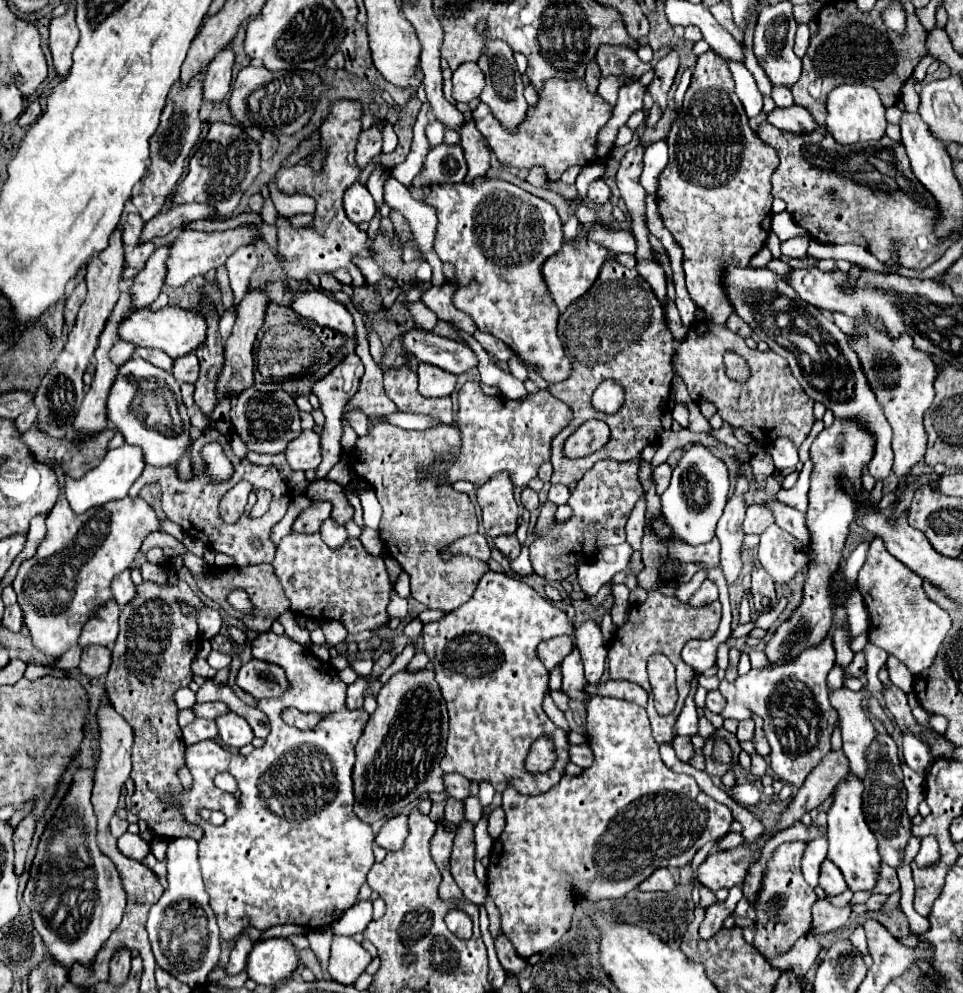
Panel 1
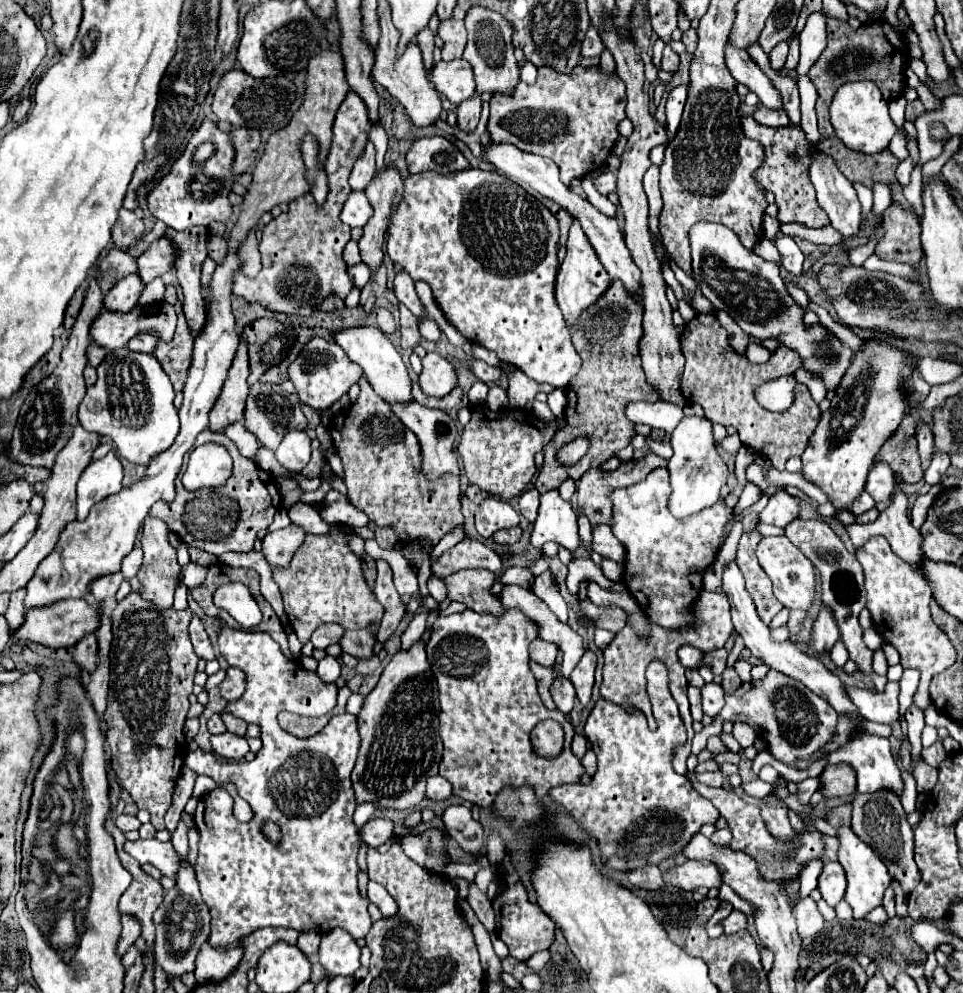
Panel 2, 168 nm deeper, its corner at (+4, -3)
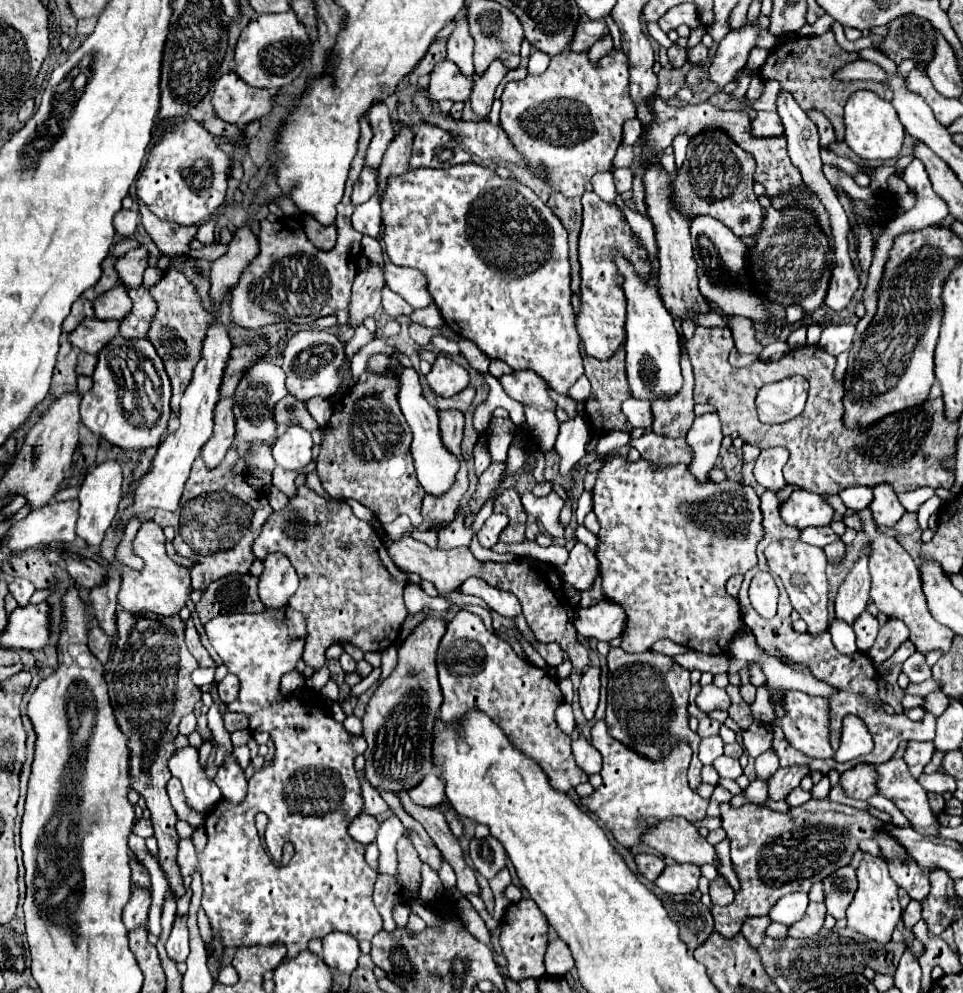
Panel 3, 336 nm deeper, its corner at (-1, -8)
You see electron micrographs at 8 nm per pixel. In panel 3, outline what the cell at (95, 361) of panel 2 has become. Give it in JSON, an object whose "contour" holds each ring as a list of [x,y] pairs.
{"contour":[[[81,352],[81,354],[79,354],[79,360],[77,360],[77,372],[79,372],[79,374],[91,376],[95,366],[97,366],[97,356],[87,354],[87,352]]]}

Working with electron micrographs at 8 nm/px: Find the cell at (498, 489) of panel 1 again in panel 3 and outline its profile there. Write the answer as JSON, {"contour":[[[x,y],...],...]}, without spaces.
{"contour":[[[491,514],[491,516],[485,520],[483,528],[477,532],[481,546],[483,546],[483,548],[491,548],[491,546],[499,540],[499,534],[503,532],[503,528],[505,528],[507,524],[509,524],[509,518],[507,518],[505,514]]]}

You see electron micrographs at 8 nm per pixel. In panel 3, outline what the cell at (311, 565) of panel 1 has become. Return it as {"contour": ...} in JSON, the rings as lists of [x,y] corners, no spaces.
{"contour":[[[307,486],[297,488],[297,496],[289,500],[289,506],[281,512],[273,512],[261,532],[253,542],[253,552],[257,558],[265,558],[267,552],[283,552],[289,556],[291,564],[299,574],[299,590],[291,596],[289,606],[307,618],[307,640],[303,650],[305,664],[319,670],[325,662],[325,650],[333,642],[351,642],[367,652],[381,652],[389,648],[399,636],[401,624],[408,615],[403,602],[403,590],[409,584],[401,568],[395,566],[395,574],[385,566],[379,556],[381,548],[379,534],[369,526],[369,522],[359,520],[349,504],[337,500],[325,500]]]}

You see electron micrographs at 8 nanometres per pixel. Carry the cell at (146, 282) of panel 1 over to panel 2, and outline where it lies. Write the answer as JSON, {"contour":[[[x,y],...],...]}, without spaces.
{"contour":[[[128,275],[124,279],[120,279],[106,295],[104,295],[104,307],[108,311],[120,311],[120,313],[128,313],[132,311],[132,307],[138,305],[138,295],[144,289],[144,283],[140,283],[140,277]]]}

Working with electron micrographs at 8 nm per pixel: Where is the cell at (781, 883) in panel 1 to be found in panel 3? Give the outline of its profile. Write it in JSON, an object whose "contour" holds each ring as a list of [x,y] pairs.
{"contour":[[[791,766],[791,768],[779,768],[771,780],[767,782],[769,784],[769,798],[773,802],[777,800],[785,800],[787,794],[791,790],[795,790],[801,782],[801,778],[807,774],[807,768],[805,766]]]}

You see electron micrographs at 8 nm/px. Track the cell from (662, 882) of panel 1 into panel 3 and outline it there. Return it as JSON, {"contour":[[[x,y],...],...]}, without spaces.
{"contour":[[[637,854],[635,856],[635,864],[641,876],[645,876],[649,882],[655,882],[657,876],[663,872],[665,868],[665,860],[651,856],[651,854]]]}

